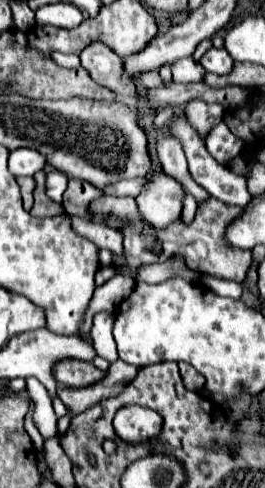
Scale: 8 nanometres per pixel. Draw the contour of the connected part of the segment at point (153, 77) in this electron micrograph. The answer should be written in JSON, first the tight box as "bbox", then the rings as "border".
{"bbox":[133,70,163,89],"border":[[[158,70],[150,71],[148,73],[142,74],[139,78],[138,83],[136,83],[135,79],[133,80],[133,82],[137,87],[142,86],[147,89],[153,89],[163,85]]]}

